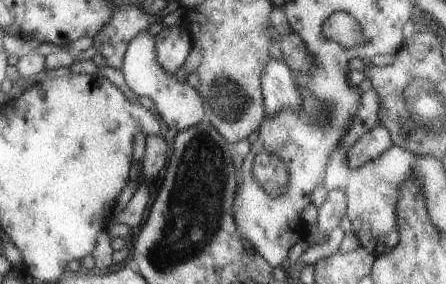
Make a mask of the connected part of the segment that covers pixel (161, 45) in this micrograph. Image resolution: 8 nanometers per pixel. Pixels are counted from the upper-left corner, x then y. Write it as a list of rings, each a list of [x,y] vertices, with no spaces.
[[[163,26],[154,38],[156,60],[168,74],[174,74],[192,49],[190,35],[179,26]]]

